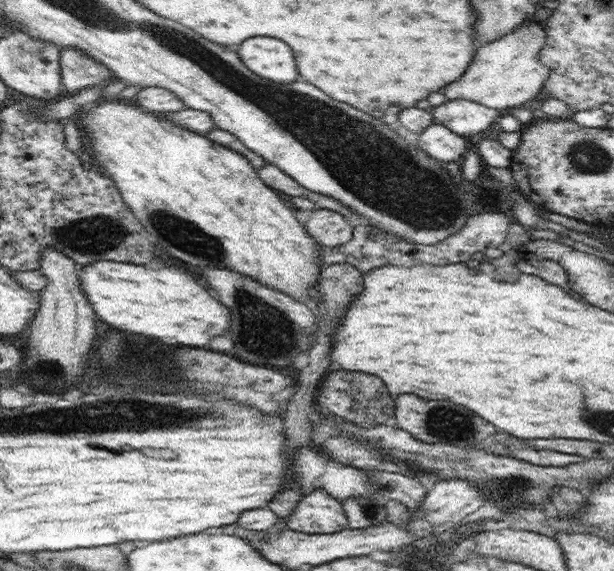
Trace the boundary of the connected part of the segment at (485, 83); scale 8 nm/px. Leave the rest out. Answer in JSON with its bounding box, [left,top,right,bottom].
[442,20,548,111]

